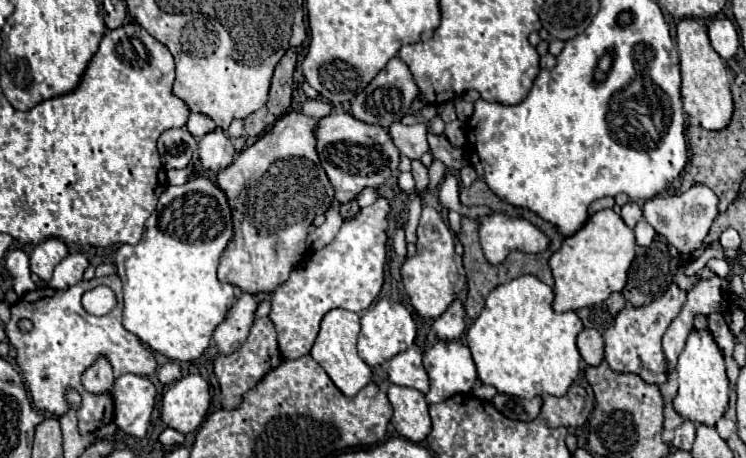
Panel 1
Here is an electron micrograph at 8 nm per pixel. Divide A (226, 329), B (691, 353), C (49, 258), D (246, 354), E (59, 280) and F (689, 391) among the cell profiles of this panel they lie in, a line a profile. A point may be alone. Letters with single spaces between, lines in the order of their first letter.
A
B F
C
D
E

